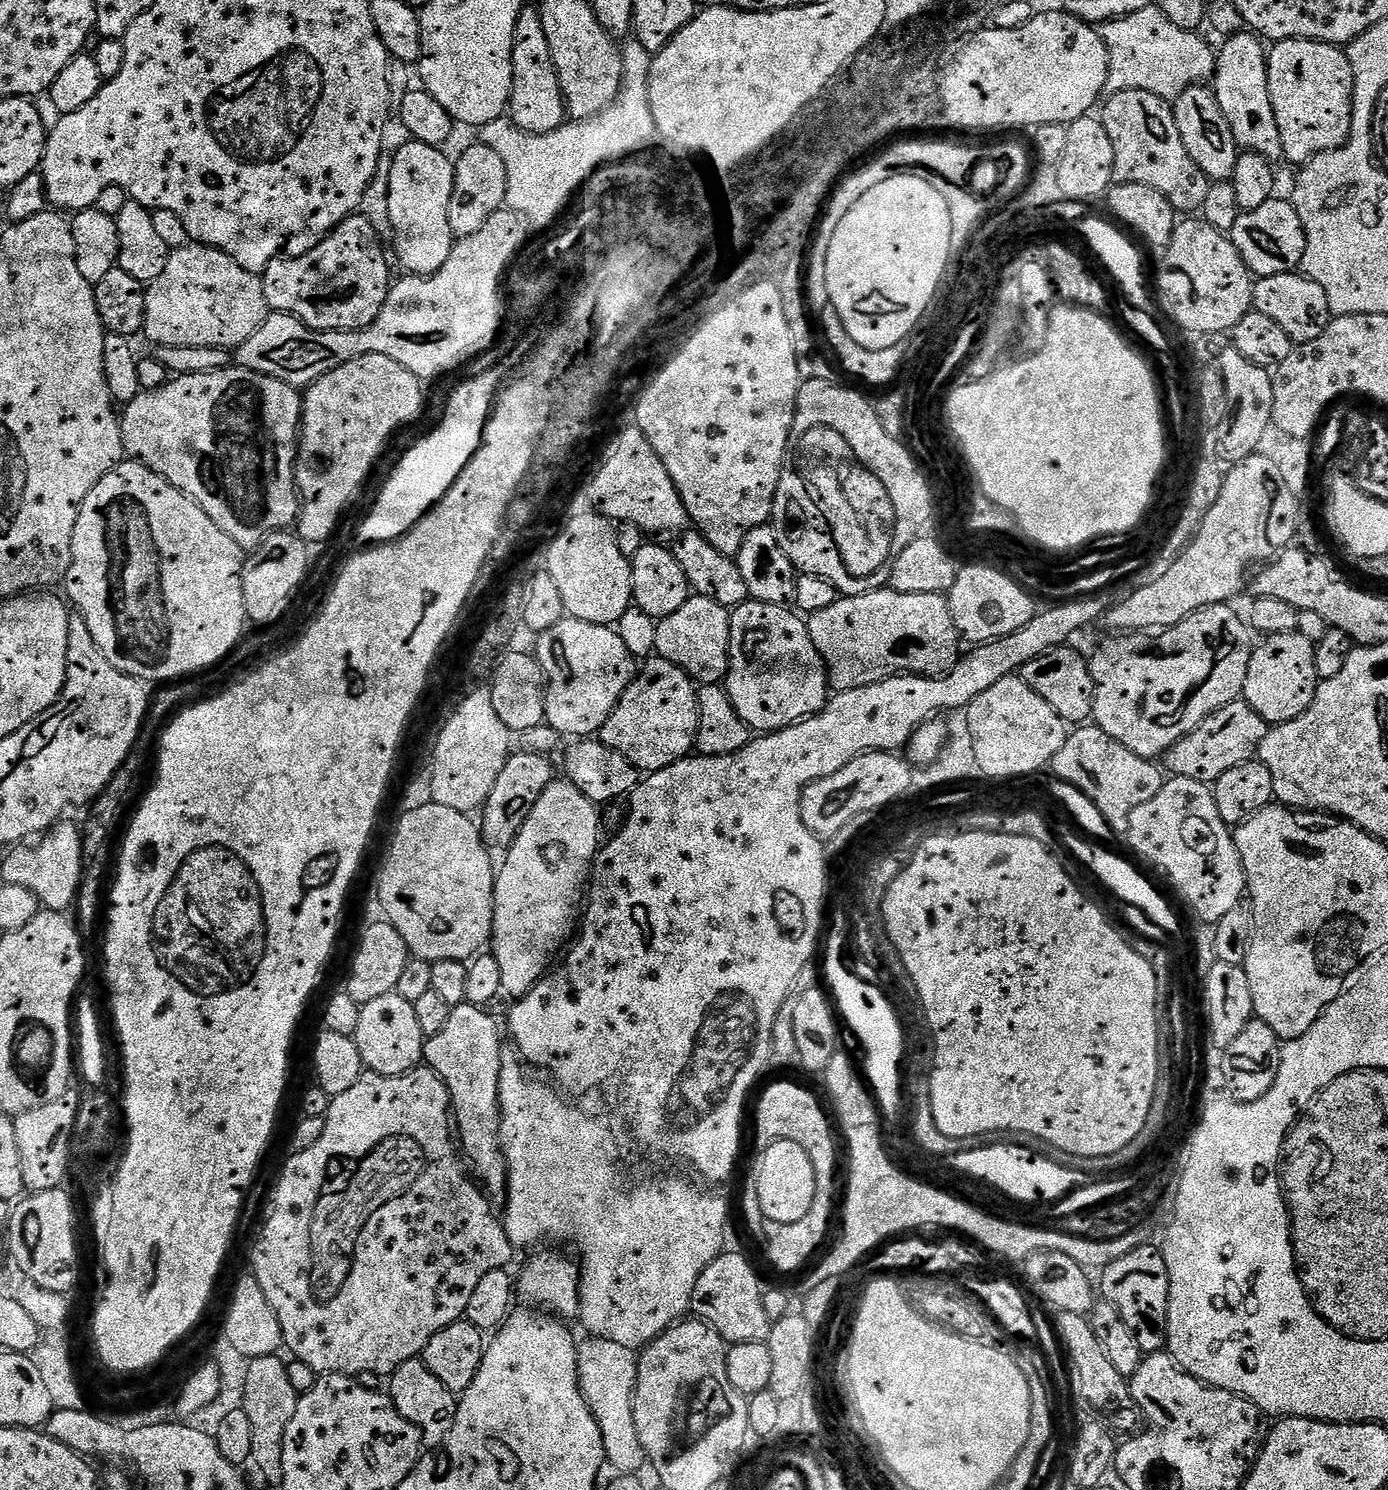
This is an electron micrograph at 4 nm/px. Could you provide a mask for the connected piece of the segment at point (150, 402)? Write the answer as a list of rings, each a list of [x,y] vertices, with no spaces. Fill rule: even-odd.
[[[227,366],[208,373],[177,375],[170,380],[165,388],[156,388],[153,392],[141,391],[129,404],[123,405],[119,418],[125,453],[170,482],[170,486],[174,486],[183,496],[190,497],[223,532],[238,542],[240,548],[255,550],[267,536],[291,529],[297,523],[301,506],[300,494],[296,491],[296,450],[300,447],[300,417],[304,415],[301,393],[286,382],[278,382],[278,378],[263,376],[239,366]]]

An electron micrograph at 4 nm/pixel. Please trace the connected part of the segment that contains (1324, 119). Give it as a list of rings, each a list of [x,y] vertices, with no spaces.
[[[1277,40],[1271,45],[1268,57],[1268,93],[1282,138],[1284,160],[1303,166],[1318,154],[1341,148],[1352,129],[1352,91],[1356,75],[1352,62],[1343,47],[1320,44],[1317,40]]]

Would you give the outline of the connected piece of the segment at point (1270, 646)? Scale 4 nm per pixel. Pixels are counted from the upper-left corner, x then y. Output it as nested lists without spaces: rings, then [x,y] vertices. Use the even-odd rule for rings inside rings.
[[[1298,631],[1263,637],[1252,649],[1242,699],[1250,706],[1254,706],[1254,710],[1258,710],[1258,714],[1262,714],[1262,718],[1270,726],[1285,724],[1298,718],[1308,709],[1310,702],[1314,702],[1316,685],[1320,683],[1318,670],[1314,666],[1315,653],[1315,644],[1310,642],[1310,638],[1302,638],[1302,634]]]

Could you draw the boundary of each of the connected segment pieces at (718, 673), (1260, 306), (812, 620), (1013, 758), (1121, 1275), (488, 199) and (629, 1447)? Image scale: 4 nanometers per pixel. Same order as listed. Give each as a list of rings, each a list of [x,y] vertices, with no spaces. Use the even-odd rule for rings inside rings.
[[[689,595],[679,610],[657,623],[658,642],[655,655],[674,662],[697,685],[720,684],[728,675],[730,646],[729,609],[705,596]]]
[[[1299,271],[1259,277],[1252,285],[1252,307],[1258,314],[1266,314],[1266,318],[1282,326],[1284,333],[1290,334],[1293,345],[1314,342],[1334,319],[1330,302],[1326,302],[1326,290]]]
[[[891,590],[867,592],[861,596],[837,598],[834,606],[818,610],[807,617],[808,633],[828,667],[828,682],[836,692],[854,690],[871,684],[881,684],[892,676],[915,674],[938,676],[949,672],[962,655],[962,637],[956,631],[954,618],[950,614],[947,595],[902,594]]]
[[[1019,675],[1002,678],[1002,682],[994,682],[990,690],[985,690],[968,704],[972,707],[972,733],[976,740],[976,752],[979,753],[980,764],[988,773],[1007,775],[1013,772],[1026,772],[1029,769],[1041,771],[1047,769],[1058,750],[1062,750],[1066,739],[1066,725],[1063,718],[1056,713],[1050,702],[1045,702]]]
[[[1137,1246],[1130,1254],[1126,1254],[1126,1258],[1118,1258],[1118,1262],[1103,1268],[1101,1276],[1104,1277],[1098,1280],[1099,1295],[1103,1299],[1109,1300],[1118,1310],[1118,1314],[1122,1314],[1122,1322],[1126,1322],[1126,1326],[1130,1326],[1130,1330],[1134,1334],[1134,1338],[1138,1338],[1138,1346],[1143,1352],[1151,1354],[1165,1351],[1168,1342],[1170,1274],[1164,1261],[1163,1251],[1159,1247],[1144,1248],[1144,1246]]]
[[[478,143],[471,146],[456,162],[454,170],[454,194],[450,194],[450,230],[456,240],[466,238],[482,230],[495,212],[505,207],[506,166],[490,146]]]
[[[588,1336],[584,1340],[577,1345],[579,1384],[583,1397],[602,1430],[605,1459],[617,1473],[639,1473],[647,1465],[647,1456],[634,1421],[633,1394],[636,1393],[639,1364],[637,1351],[597,1336]]]

